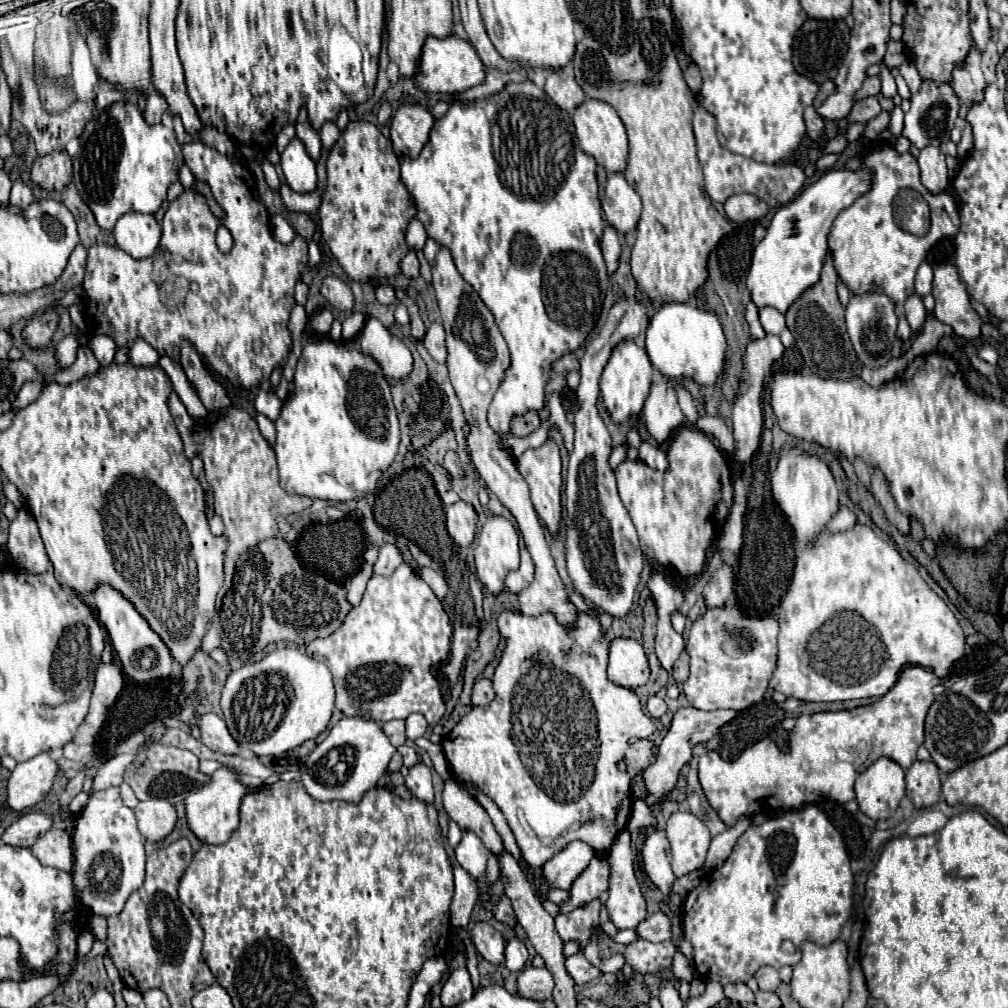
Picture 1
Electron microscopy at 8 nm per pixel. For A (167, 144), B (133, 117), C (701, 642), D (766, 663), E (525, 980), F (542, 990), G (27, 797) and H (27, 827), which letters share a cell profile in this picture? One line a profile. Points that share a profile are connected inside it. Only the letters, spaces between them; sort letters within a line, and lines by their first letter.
A B
C D
E F
G
H

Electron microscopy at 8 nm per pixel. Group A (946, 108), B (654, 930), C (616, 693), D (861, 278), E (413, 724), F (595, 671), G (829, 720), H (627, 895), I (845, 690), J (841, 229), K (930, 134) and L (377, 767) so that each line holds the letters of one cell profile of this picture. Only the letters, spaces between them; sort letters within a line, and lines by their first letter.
A K
B
C F
D J
E
G
H
I
L

